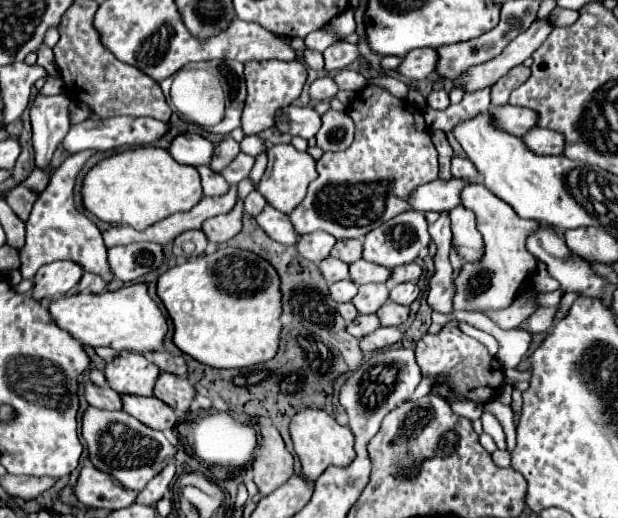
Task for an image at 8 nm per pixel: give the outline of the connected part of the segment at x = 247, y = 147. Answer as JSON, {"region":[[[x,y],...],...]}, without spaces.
{"region":[[[246,135],[243,140],[241,140],[241,150],[245,154],[261,154],[261,152],[267,152],[267,140],[263,140],[261,136],[258,135]]]}

